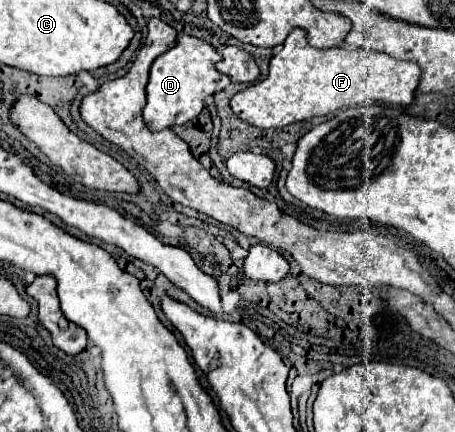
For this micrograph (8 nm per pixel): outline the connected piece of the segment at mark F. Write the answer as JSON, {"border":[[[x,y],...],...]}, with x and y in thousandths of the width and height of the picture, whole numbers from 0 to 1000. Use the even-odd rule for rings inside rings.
{"border":[[[642,67],[620,100],[620,113],[593,137],[589,178],[523,211],[510,225],[505,248],[554,294],[615,299],[637,285],[708,271],[752,248],[796,238],[897,243],[910,229],[919,183],[923,160],[905,141],[875,141],[848,123],[813,113],[695,113],[677,100],[673,72]]]}

